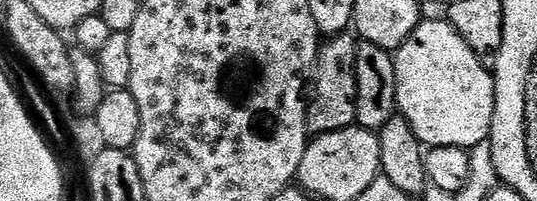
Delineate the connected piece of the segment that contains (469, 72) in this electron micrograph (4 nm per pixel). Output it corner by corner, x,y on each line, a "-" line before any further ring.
424,18
394,52
398,114
409,121
424,148
472,149
491,134
495,108
495,77
469,49
465,37
446,18

